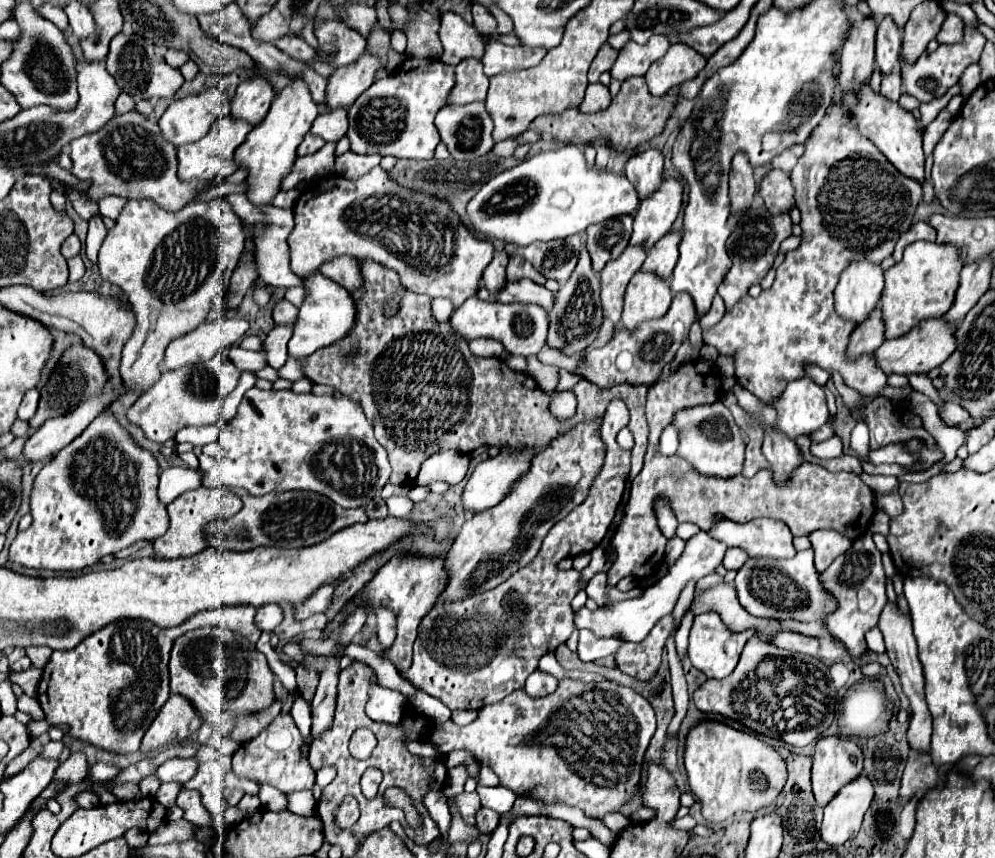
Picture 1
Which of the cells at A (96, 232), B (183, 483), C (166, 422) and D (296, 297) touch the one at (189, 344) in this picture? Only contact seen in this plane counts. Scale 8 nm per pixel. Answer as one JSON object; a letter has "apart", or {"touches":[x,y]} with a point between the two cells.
{"A":"apart","B":"apart","C":{"touches":[194,364]},"D":"apart"}

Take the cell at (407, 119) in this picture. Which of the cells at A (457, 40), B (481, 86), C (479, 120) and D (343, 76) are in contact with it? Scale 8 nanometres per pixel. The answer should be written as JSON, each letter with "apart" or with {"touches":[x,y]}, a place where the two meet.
{"A":{"touches":[445,63]},"B":{"touches":[454,85]},"C":{"touches":[435,123]},"D":{"touches":[363,92]}}

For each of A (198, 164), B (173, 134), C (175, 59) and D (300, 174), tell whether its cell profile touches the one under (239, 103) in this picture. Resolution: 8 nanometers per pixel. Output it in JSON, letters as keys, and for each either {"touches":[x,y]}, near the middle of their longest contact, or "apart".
{"A":{"touches":[243,120]},"B":{"touches":[230,106]},"C":"apart","D":"apart"}

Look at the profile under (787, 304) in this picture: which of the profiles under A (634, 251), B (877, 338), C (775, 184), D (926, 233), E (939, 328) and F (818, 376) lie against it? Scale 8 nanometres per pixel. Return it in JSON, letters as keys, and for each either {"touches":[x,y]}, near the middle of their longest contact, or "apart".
{"A":"apart","B":{"touches":[848,346]},"C":{"touches":[793,188]},"D":{"touches":[899,237]},"E":{"touches":[878,365]},"F":{"touches":[821,368]}}

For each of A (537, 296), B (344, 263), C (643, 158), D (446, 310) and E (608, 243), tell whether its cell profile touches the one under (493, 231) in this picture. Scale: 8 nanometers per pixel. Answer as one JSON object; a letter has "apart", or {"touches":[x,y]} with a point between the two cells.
{"A":"apart","B":"apart","C":{"touches":[633,185]},"D":"apart","E":{"touches":[606,221]}}

